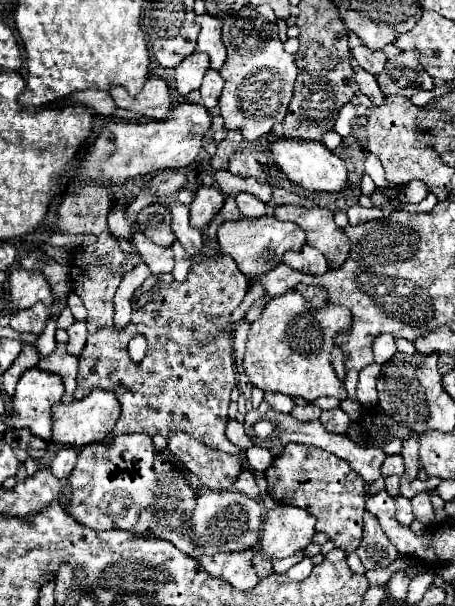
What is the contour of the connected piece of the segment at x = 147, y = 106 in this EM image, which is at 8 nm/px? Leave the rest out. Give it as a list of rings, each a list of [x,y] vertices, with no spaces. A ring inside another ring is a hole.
[[[150,78],[138,96],[130,96],[124,88],[116,86],[110,90],[118,108],[140,112],[152,120],[164,120],[172,112],[170,88],[160,78]]]

